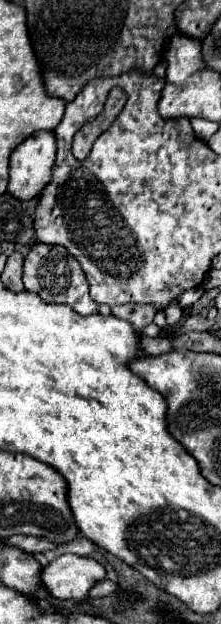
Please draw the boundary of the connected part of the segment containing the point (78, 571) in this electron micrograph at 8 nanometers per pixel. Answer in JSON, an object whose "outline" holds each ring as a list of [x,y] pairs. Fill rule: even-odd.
{"outline":[[[63,554],[43,568],[43,584],[47,592],[57,600],[85,600],[95,582],[107,578],[107,570],[101,562],[79,556]]]}

